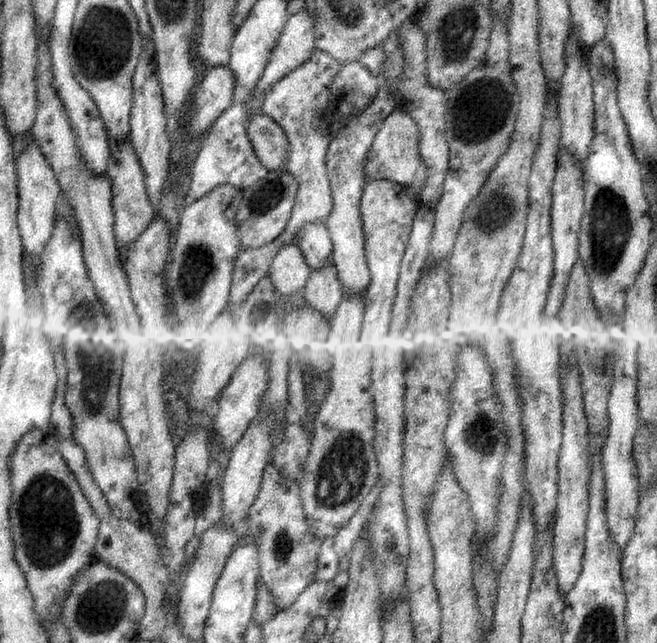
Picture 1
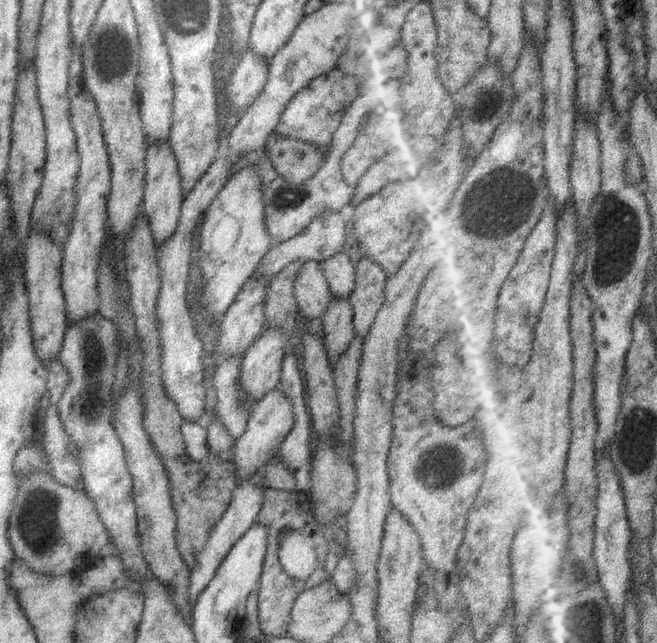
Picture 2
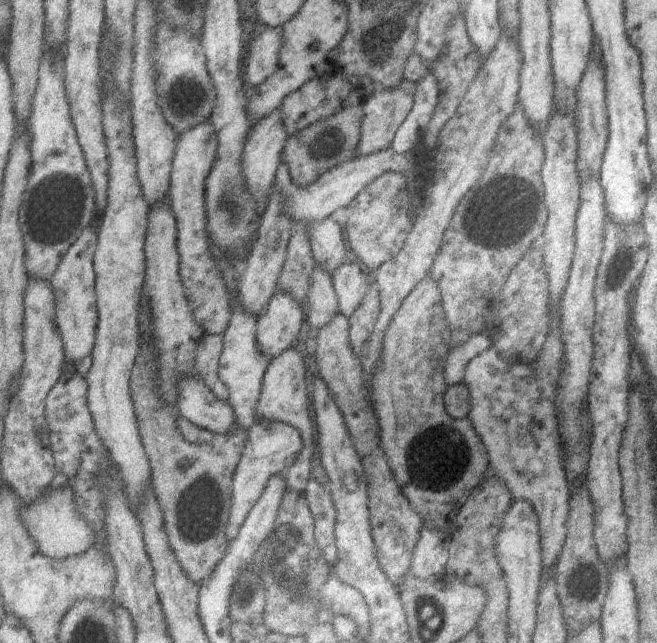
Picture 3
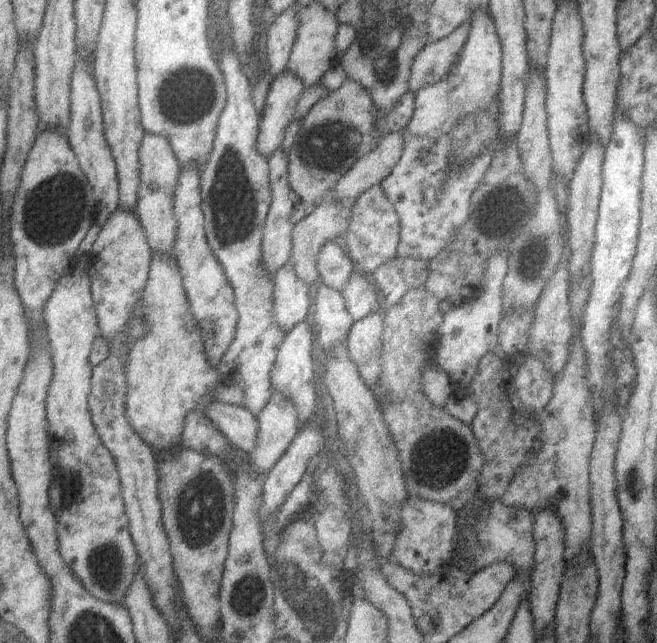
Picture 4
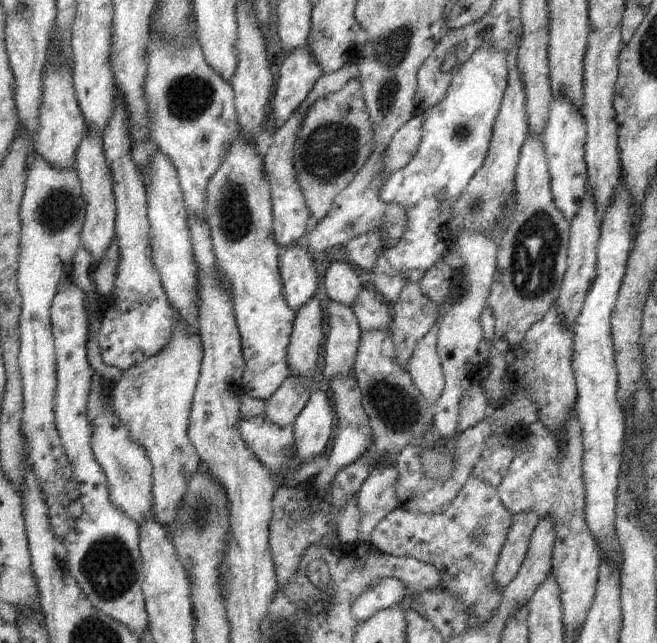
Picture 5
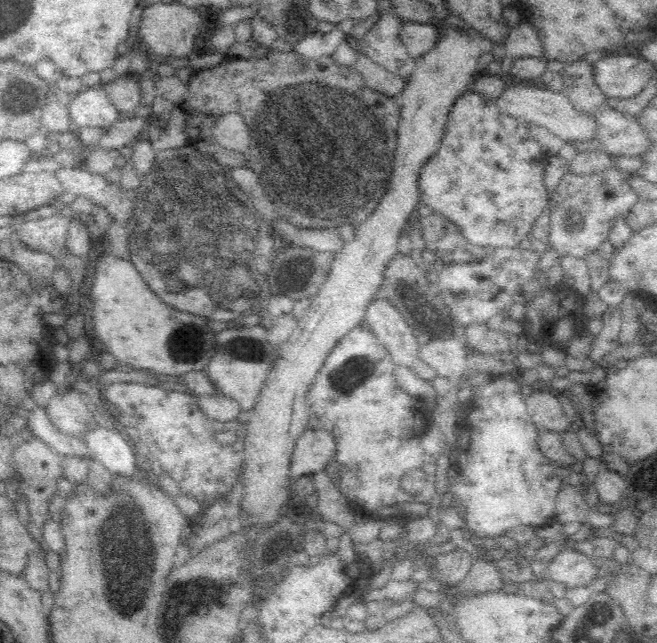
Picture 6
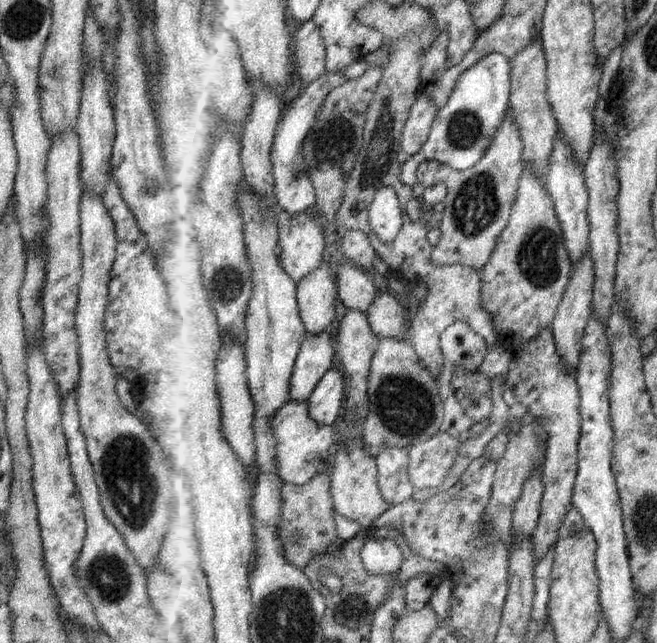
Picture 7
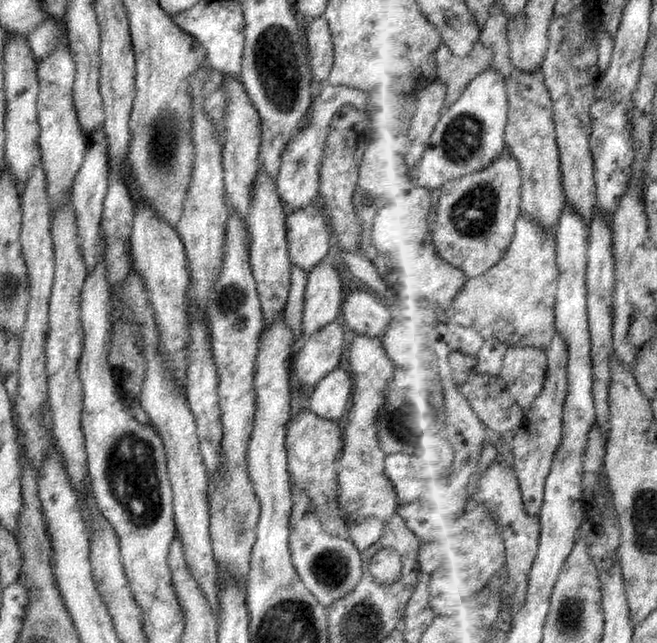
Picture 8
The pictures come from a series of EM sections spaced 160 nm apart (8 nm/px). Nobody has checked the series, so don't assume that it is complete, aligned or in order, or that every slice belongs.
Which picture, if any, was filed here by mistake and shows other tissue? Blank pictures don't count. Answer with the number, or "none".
6

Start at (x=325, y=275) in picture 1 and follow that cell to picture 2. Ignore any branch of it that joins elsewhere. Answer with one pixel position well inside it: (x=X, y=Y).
(x=338, y=328)

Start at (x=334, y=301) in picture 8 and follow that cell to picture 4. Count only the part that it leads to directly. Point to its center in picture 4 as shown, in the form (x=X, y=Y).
(x=293, y=376)

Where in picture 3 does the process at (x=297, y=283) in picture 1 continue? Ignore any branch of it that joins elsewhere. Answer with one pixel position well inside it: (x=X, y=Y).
(x=324, y=305)

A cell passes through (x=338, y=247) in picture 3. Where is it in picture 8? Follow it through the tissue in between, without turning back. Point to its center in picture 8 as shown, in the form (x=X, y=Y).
(x=363, y=311)

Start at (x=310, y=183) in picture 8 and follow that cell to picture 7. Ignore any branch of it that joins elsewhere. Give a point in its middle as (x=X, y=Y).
(x=296, y=192)

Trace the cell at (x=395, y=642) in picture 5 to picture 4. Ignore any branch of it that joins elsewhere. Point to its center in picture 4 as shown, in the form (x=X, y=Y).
(x=367, y=634)

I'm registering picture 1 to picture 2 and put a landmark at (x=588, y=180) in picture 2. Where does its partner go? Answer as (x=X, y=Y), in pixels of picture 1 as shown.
(x=582, y=188)

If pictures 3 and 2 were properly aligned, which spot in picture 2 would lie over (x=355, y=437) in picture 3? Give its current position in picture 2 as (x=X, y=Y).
(x=357, y=445)

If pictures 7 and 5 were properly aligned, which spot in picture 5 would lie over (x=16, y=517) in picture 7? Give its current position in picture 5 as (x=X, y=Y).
(x=17, y=509)

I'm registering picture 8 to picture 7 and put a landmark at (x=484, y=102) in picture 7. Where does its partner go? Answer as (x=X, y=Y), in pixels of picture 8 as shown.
(x=482, y=103)

